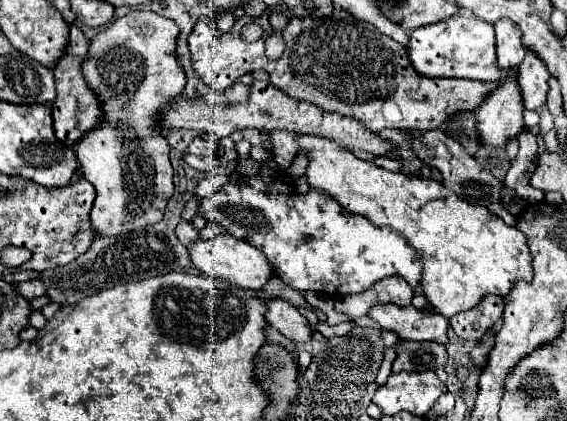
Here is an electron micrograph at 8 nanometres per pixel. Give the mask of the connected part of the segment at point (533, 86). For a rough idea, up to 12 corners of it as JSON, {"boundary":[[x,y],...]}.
{"boundary":[[526,49],[518,67],[526,109],[546,103],[546,63]]}

